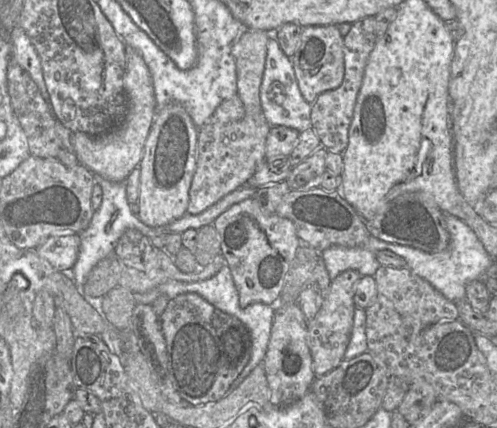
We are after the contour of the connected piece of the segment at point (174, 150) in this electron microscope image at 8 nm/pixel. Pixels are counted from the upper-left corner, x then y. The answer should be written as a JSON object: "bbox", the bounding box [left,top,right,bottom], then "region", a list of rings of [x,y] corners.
{"bbox":[137,103,199,225],"region":[[[170,103],[156,112],[138,166],[140,191],[137,217],[145,225],[166,225],[186,214],[196,170],[198,133],[199,128],[180,104]]]}

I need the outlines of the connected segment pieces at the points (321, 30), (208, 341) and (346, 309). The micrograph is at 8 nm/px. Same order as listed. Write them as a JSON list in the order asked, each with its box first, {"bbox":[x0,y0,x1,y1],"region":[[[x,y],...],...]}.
[{"bbox":[291,25,344,104],"region":[[[312,25],[303,27],[301,43],[291,58],[300,92],[312,104],[315,99],[328,90],[338,88],[344,78],[343,36],[336,25]]]},{"bbox":[159,293,252,406],"region":[[[196,293],[169,299],[159,325],[165,339],[170,379],[176,392],[192,406],[222,399],[247,365],[252,351],[248,328]]]},{"bbox":[307,270,361,378],"region":[[[346,270],[339,274],[331,281],[320,309],[307,322],[307,344],[312,357],[312,370],[315,378],[329,373],[344,360],[356,308],[353,301],[354,289],[360,278],[361,275],[354,270]]]}]

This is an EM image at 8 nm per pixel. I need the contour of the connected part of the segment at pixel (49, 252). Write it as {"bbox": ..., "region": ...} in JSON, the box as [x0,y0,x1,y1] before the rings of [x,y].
{"bbox":[35,234,79,272],"region":[[[67,234],[48,238],[35,251],[55,269],[70,272],[77,260],[79,248],[79,234]]]}

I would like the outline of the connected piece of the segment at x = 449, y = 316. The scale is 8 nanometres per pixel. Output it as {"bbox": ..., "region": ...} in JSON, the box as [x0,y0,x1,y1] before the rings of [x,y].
{"bbox":[373,265,458,333],"region":[[[380,265],[373,278],[378,294],[391,301],[404,325],[412,333],[420,333],[426,327],[441,321],[458,319],[456,304],[407,267],[393,268]]]}

